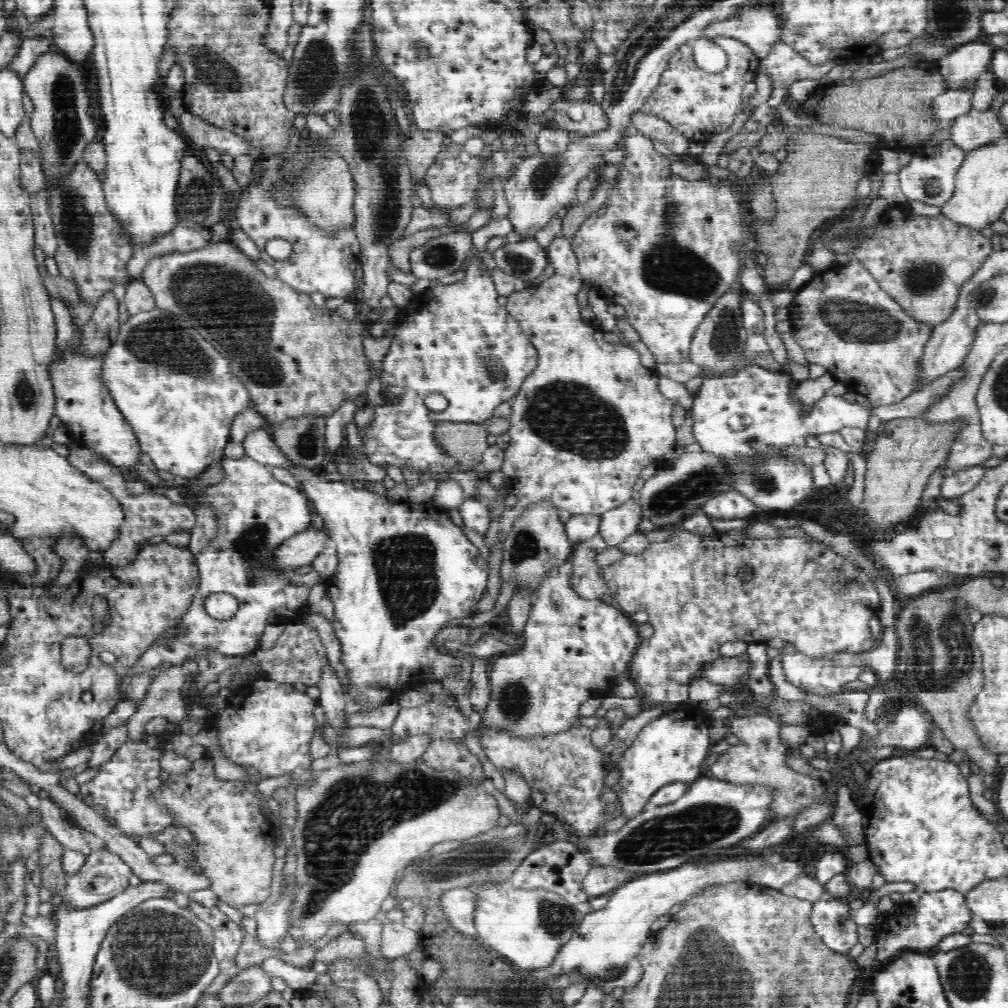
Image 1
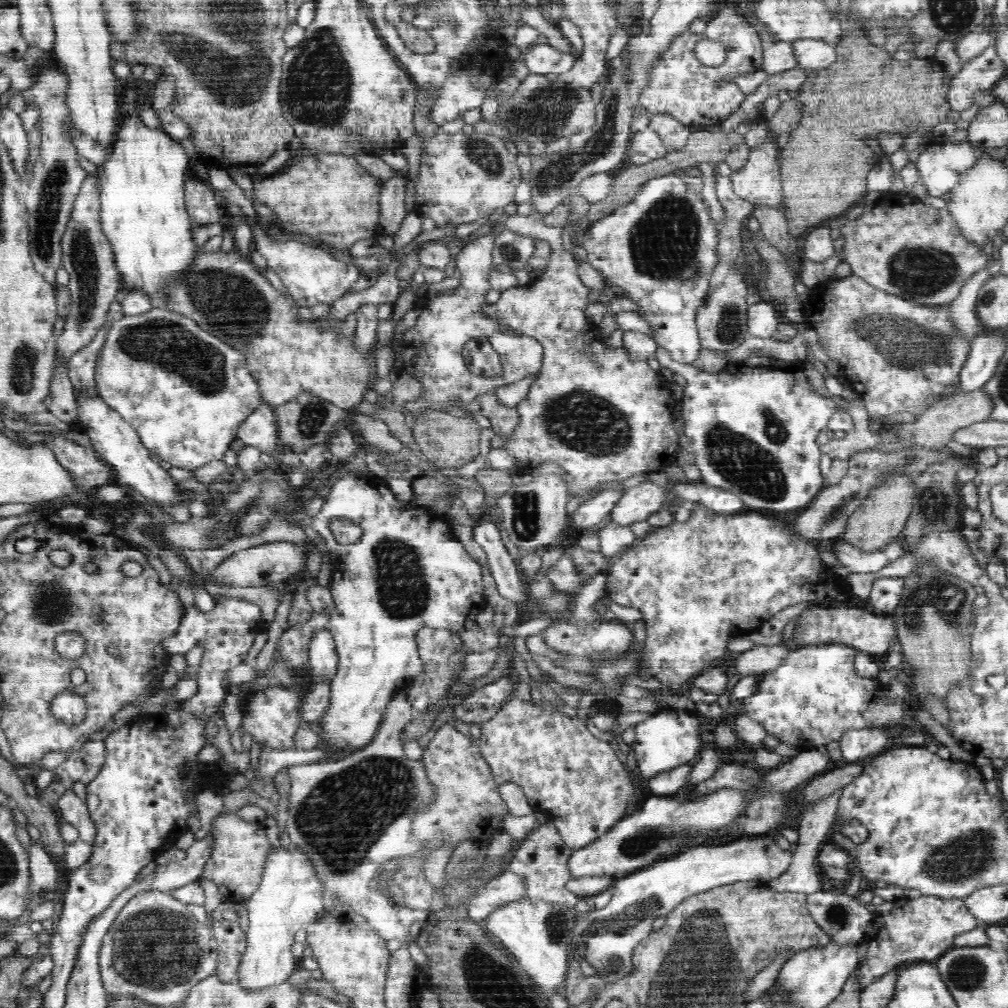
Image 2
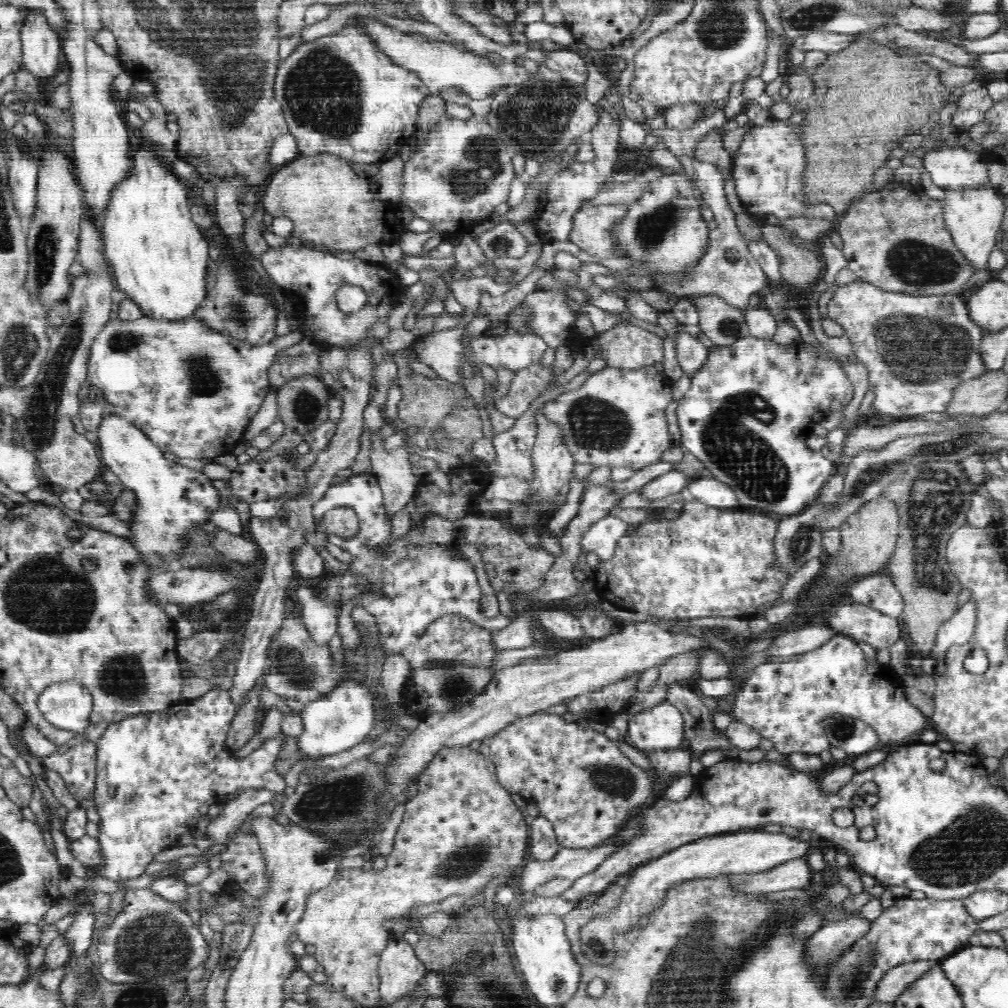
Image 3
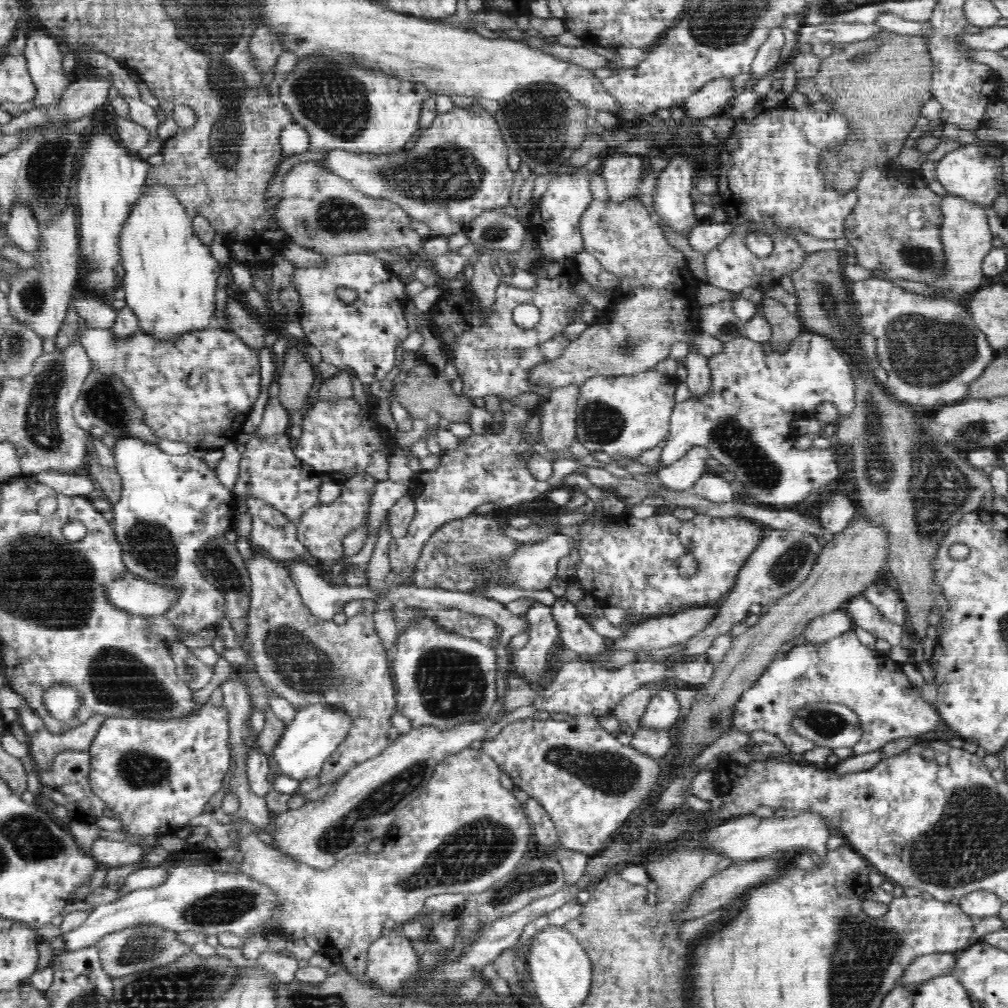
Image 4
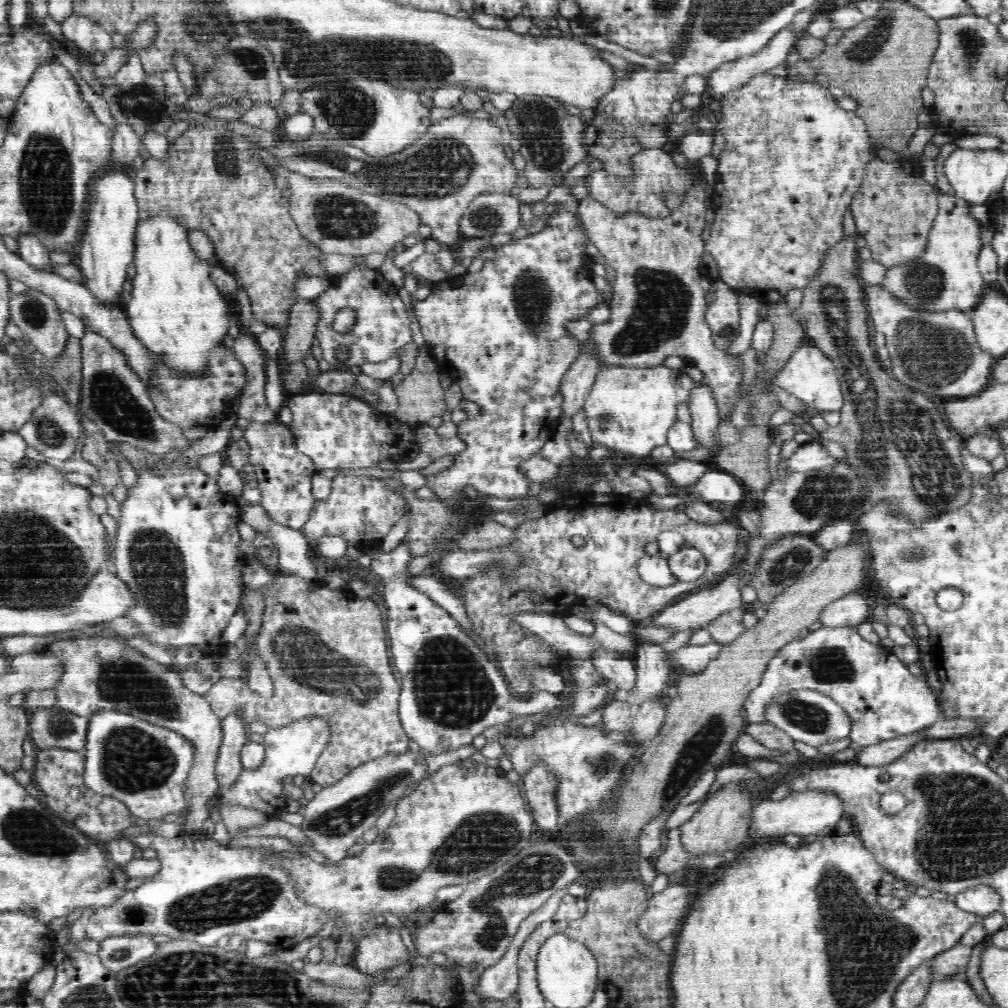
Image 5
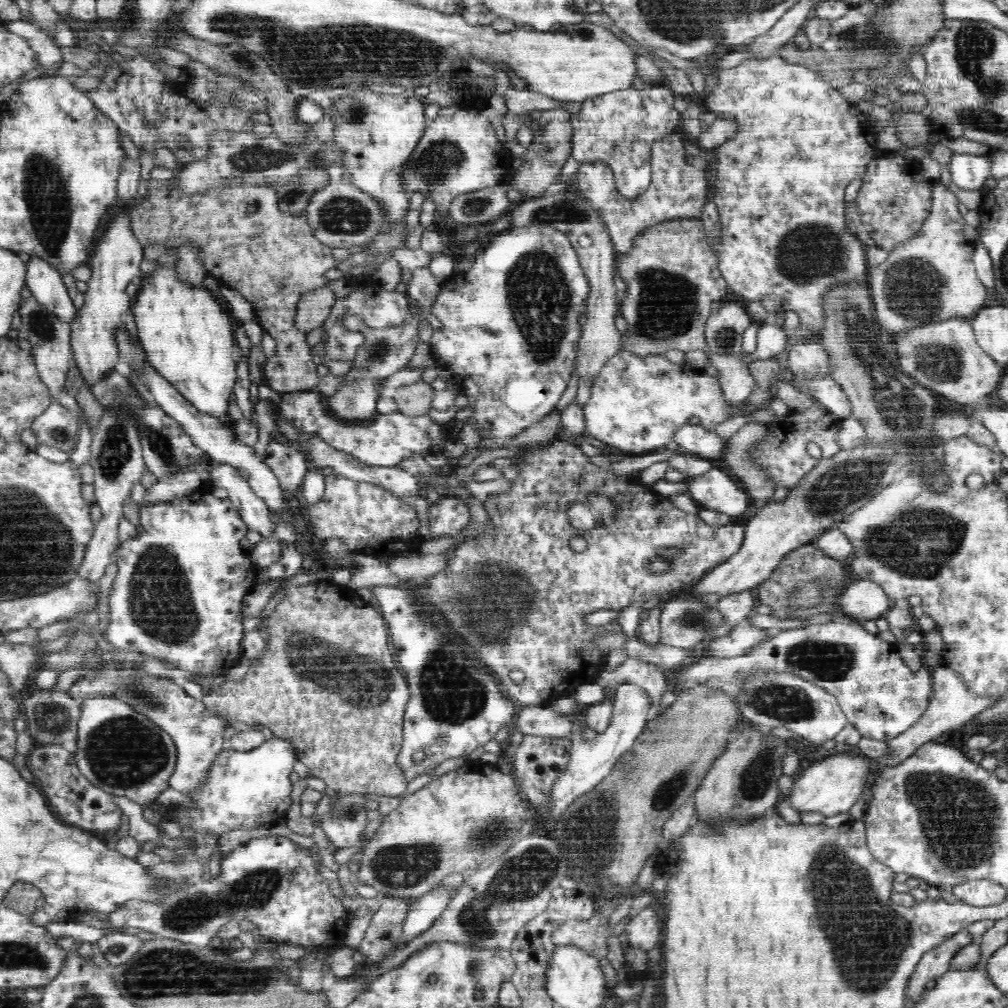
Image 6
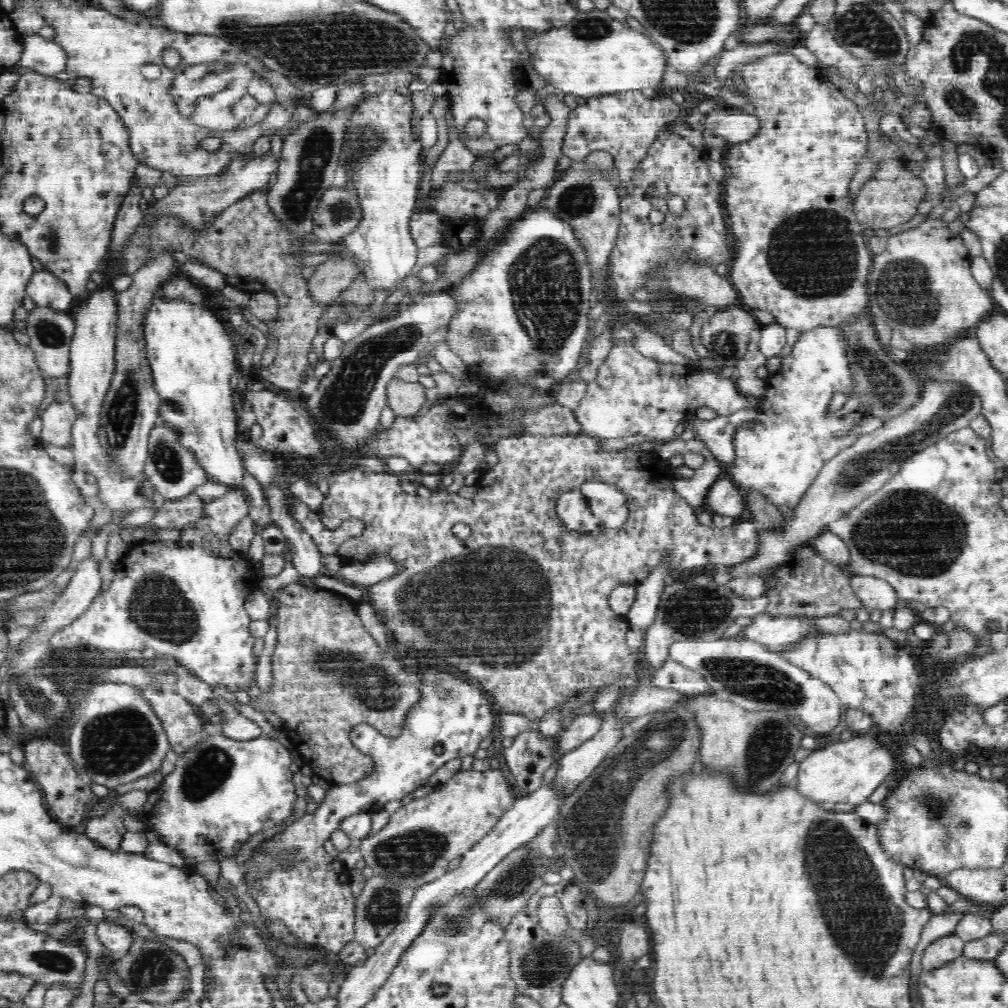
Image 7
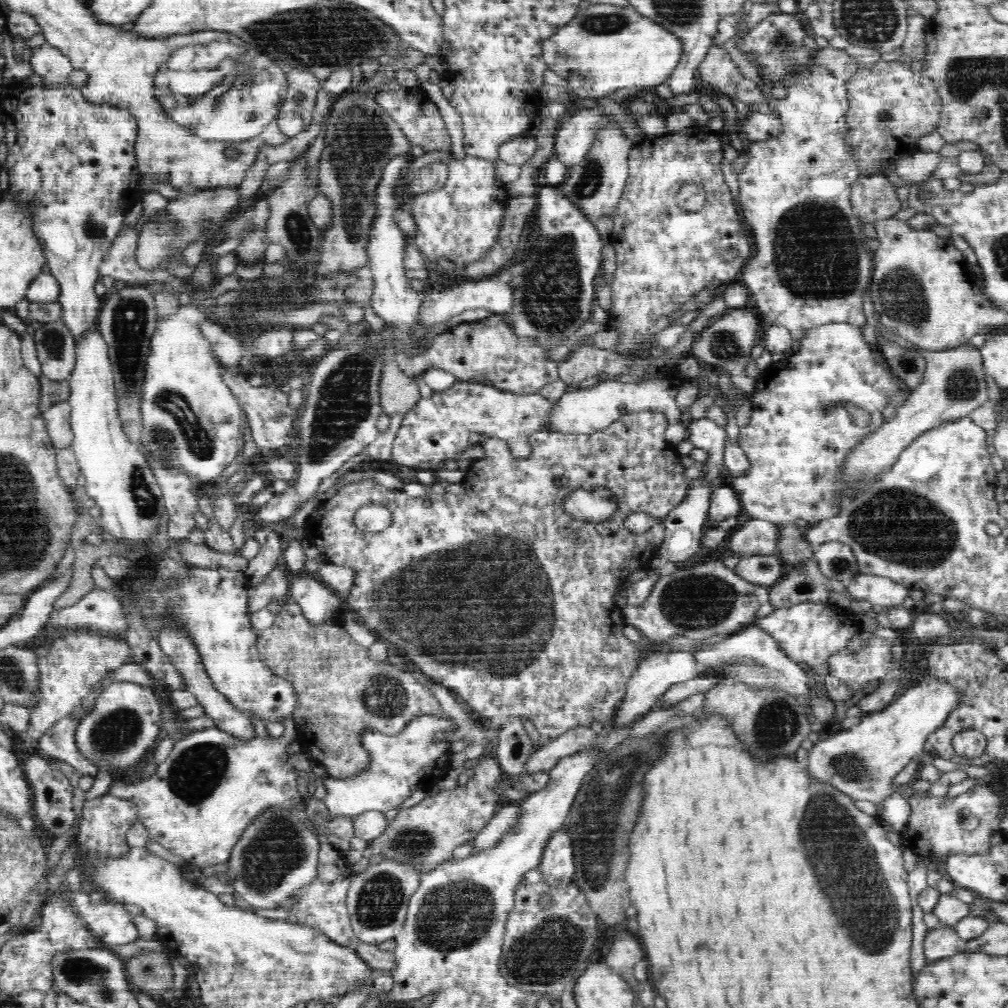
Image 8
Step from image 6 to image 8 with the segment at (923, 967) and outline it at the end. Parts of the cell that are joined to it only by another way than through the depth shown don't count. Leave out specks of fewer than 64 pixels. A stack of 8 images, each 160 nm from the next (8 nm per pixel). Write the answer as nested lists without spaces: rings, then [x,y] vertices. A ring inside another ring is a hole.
[[[948,925],[934,928],[927,932],[924,940],[924,955],[926,964],[932,964],[938,960],[955,956],[965,951],[966,941],[962,941],[958,933]]]

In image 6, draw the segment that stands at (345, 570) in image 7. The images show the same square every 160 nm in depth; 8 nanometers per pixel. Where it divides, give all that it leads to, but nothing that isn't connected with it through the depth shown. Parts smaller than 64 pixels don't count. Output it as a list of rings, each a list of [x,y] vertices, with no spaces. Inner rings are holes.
[[[426,555],[426,556],[396,556],[394,560],[386,562],[388,569],[396,576],[406,581],[410,586],[418,586],[423,584],[424,580],[428,580],[430,576],[434,576],[443,568],[446,559],[442,559],[442,555]]]

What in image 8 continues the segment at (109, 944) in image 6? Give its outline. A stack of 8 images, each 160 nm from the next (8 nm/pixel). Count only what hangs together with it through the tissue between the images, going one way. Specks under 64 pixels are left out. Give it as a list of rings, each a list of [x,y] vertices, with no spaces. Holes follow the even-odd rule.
[[[74,888],[73,903],[83,922],[98,936],[102,943],[126,945],[139,939],[138,930],[132,923],[122,902],[102,899],[97,903],[90,901],[89,893]]]

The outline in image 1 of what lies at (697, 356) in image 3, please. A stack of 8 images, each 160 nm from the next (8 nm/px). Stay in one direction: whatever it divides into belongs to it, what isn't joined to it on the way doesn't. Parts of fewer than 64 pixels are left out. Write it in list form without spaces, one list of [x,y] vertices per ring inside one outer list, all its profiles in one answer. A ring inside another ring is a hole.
[[[639,131],[627,136],[624,140],[623,152],[625,155],[619,162],[619,172],[615,176],[616,184],[611,188],[609,199],[602,208],[593,212],[577,230],[577,233],[571,238],[571,245],[574,254],[578,258],[579,273],[582,280],[586,280],[592,285],[594,290],[600,293],[606,302],[617,304],[624,307],[626,311],[625,318],[635,328],[640,335],[641,341],[646,344],[652,352],[656,363],[681,363],[689,360],[689,350],[691,340],[695,335],[696,329],[702,320],[706,318],[706,313],[710,308],[714,308],[714,302],[718,300],[728,289],[733,288],[739,283],[740,272],[744,268],[744,263],[740,260],[740,254],[744,250],[744,244],[751,243],[750,235],[744,232],[742,226],[742,214],[740,214],[740,205],[733,187],[729,184],[723,184],[722,181],[690,181],[678,177],[672,173],[670,164],[672,160],[662,155],[654,149],[652,140],[644,136]]]

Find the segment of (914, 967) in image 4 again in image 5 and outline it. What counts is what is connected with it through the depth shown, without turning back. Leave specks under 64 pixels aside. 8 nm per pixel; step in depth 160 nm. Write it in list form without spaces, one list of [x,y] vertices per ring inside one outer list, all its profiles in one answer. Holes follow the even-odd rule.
[[[959,943],[934,957],[934,962],[932,962],[934,981],[953,976],[964,977],[972,952],[972,946],[961,945]]]

